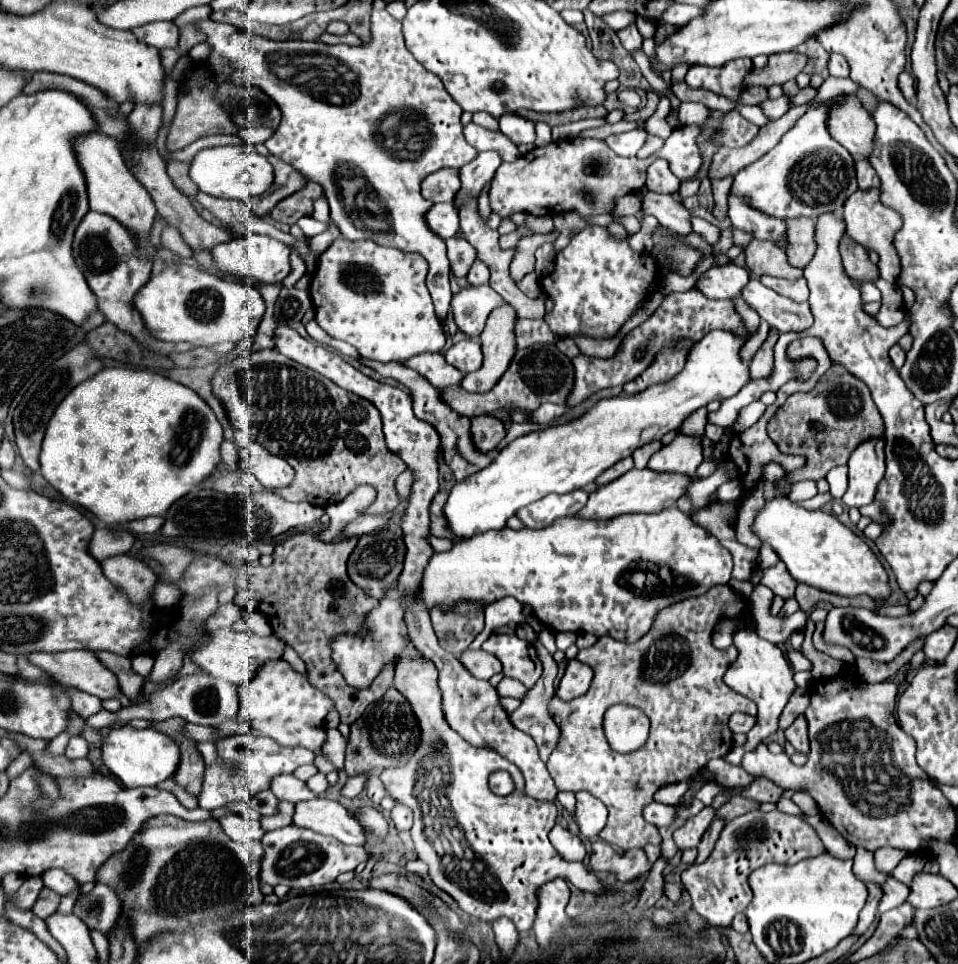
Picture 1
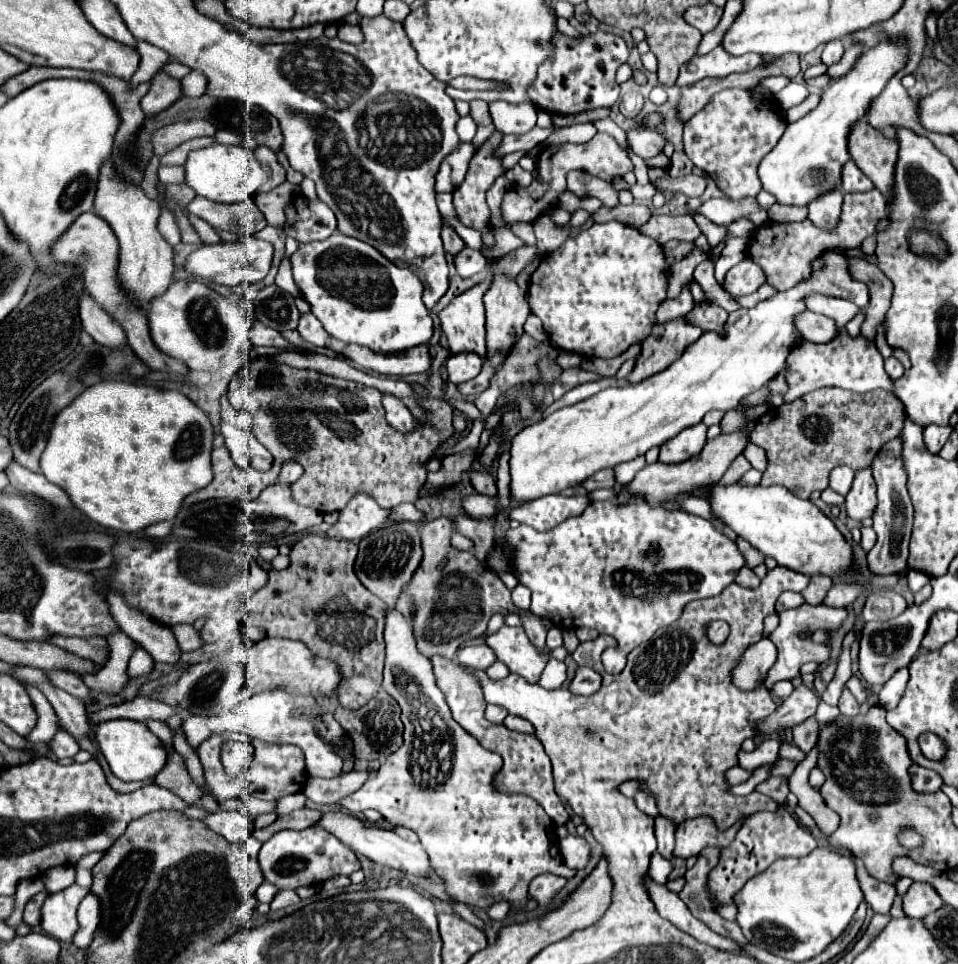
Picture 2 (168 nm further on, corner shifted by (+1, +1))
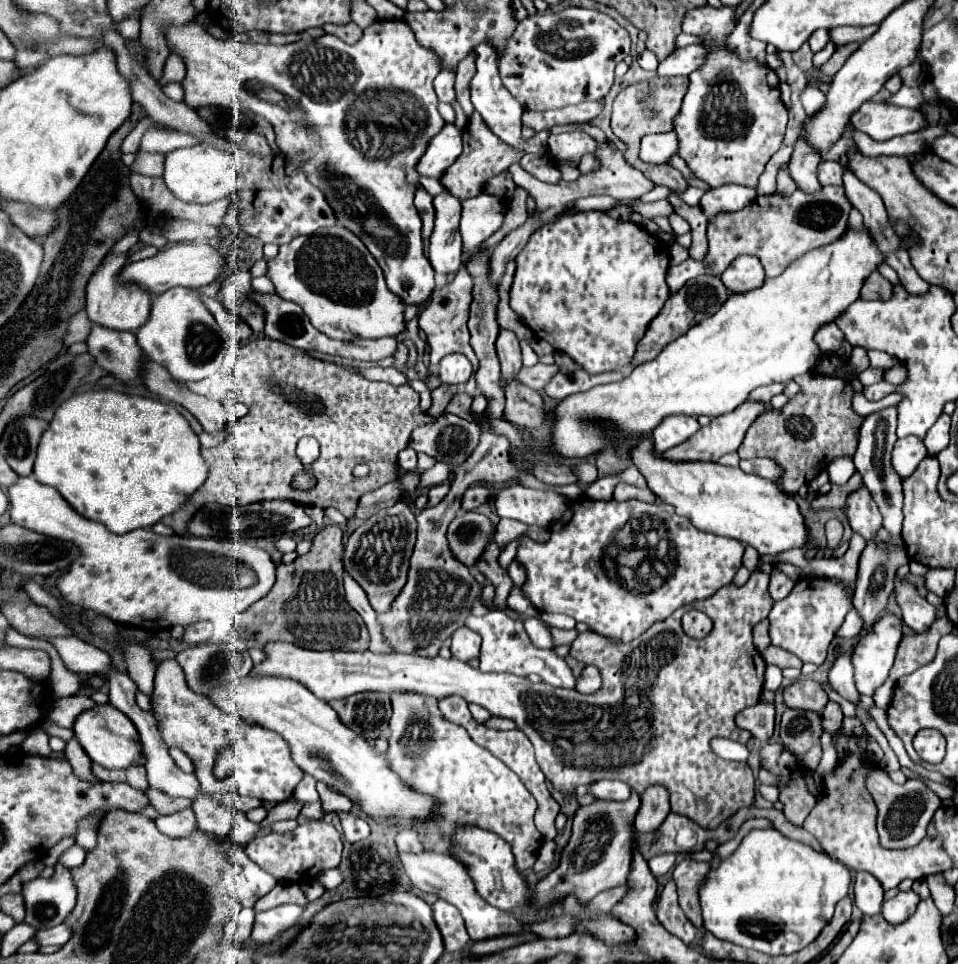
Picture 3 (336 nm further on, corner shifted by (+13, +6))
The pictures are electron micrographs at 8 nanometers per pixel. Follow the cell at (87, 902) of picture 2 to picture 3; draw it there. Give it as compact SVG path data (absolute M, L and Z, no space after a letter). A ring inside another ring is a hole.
M63 923L63 925L57 925L53 929L45 929L43 933L37 933L35 937L35 943L39 947L45 947L45 945L65 945L69 941L69 933L71 929Z

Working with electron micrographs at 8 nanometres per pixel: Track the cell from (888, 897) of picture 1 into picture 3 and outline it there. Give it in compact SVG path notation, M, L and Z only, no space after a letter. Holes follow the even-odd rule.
M857 873L855 877L855 905L863 915L877 915L883 903L883 887L869 873Z

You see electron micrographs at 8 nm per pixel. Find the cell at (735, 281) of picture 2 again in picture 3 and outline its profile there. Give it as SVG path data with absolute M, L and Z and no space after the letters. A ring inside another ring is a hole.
M741 255L725 269L725 273L721 275L721 281L731 293L751 291L761 287L761 283L765 281L765 271L757 257Z

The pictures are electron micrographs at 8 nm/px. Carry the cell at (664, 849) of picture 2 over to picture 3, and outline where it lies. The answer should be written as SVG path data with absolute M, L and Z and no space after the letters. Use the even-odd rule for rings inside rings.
M649 785L641 797L641 809L635 819L637 831L655 831L669 815L669 793L663 785Z

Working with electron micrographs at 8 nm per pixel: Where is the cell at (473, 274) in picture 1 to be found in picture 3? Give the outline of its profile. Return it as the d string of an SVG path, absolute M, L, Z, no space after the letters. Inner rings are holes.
M443 191L435 197L435 227L429 237L429 263L437 275L453 275L463 265L461 235L457 233L461 217L461 199Z

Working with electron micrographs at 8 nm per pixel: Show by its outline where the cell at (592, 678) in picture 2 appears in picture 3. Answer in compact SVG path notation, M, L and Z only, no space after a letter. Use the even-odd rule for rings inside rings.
M589 665L583 669L581 677L577 679L577 691L579 693L595 693L601 687L601 675L599 669Z

